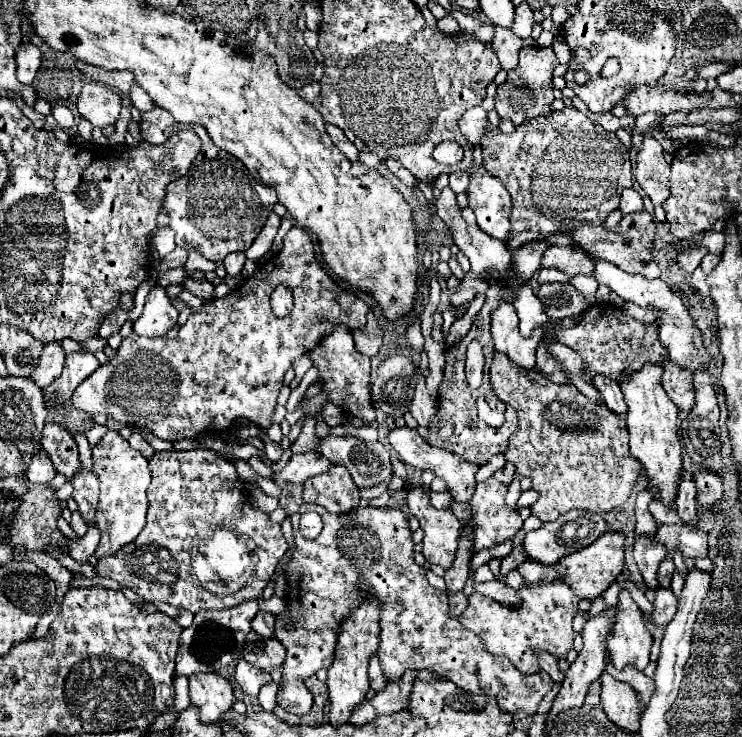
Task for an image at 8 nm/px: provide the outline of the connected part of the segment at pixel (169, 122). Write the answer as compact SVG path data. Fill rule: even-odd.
M154 107L152 111L142 113L140 135L144 143L150 143L150 145L164 143L176 131L178 131L178 123L172 119L172 115L168 115L168 111Z

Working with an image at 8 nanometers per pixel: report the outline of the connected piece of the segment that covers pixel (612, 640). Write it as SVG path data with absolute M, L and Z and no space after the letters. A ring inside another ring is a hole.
M628 589L620 591L620 601L616 605L616 621L610 629L608 651L616 667L634 665L644 669L648 665L648 655L652 647L652 635L644 625L644 613L630 597Z

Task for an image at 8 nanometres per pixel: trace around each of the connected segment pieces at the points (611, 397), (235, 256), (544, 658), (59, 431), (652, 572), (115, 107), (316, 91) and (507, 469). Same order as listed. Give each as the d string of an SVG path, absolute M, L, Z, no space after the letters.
M600 375L600 379L594 379L594 387L600 391L606 407L618 415L624 415L628 411L626 403L624 403L624 395L622 395L622 389L618 383L612 383L610 379L604 379Z
M232 253L232 255L228 255L222 261L222 265L224 265L224 271L228 275L238 275L242 271L242 267L244 267L244 261L246 261L246 255L244 253Z
M534 649L534 653L538 655L540 669L548 671L548 673L552 675L552 679L554 679L554 681L562 681L562 679L564 679L564 675L562 675L562 673L560 673L560 669L558 669L558 661L556 661L556 657L554 657L554 655L550 655L548 651L540 651L540 649Z
M48 421L42 433L42 447L50 455L56 473L64 475L68 481L80 471L76 441L64 427L56 427L56 423Z
M646 537L636 541L636 545L634 545L634 561L636 561L648 589L658 589L660 587L656 571L658 571L658 565L664 561L664 557L666 557L664 545L654 545Z
M86 83L76 99L76 107L82 119L88 119L94 127L114 125L122 105L120 95L102 83Z
M312 81L312 83L308 83L306 87L302 87L298 93L300 93L300 97L302 97L304 101L312 103L312 101L320 95L320 83L318 83L318 81Z
M506 463L502 469L498 469L498 471L494 473L494 477L496 477L500 483L510 485L512 479L514 479L514 465L512 465L512 463Z

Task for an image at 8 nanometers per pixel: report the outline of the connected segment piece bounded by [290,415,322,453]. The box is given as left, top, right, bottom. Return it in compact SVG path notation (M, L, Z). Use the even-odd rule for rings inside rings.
M310 415L304 419L304 429L298 435L298 439L290 445L292 453L306 453L306 451L320 451L320 437L316 437L314 433L314 425L316 425L316 417Z

